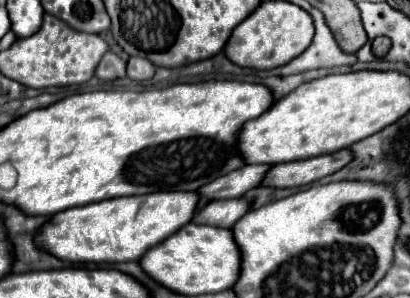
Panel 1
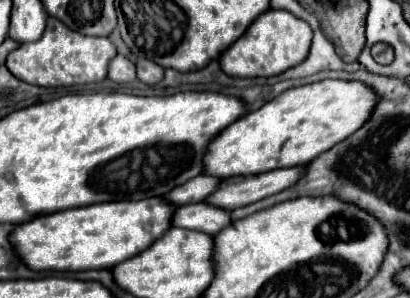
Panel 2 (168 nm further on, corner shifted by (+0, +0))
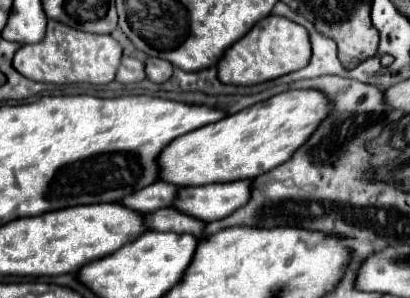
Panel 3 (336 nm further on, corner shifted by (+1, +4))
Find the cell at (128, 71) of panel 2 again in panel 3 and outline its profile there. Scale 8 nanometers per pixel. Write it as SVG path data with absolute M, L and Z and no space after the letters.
M123 56L115 80L121 82L121 84L133 84L133 82L141 82L141 80L145 80L145 64L139 62L137 58Z

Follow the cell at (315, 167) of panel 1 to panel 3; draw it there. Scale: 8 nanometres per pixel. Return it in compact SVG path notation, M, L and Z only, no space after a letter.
M237 180L225 184L207 184L207 186L187 186L179 188L179 196L171 208L183 208L187 216L195 216L203 222L221 220L229 216L235 208L247 204L251 196L251 182Z

